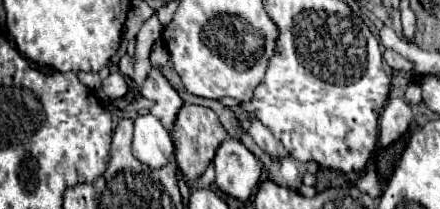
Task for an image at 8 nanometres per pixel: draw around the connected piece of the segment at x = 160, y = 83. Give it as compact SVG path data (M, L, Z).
M157 66L151 68L149 76L145 78L143 86L141 86L141 96L155 100L155 106L149 110L153 116L157 116L161 120L161 124L169 130L177 110L183 106L181 96L173 90L173 86L169 84L169 80L161 74L161 70Z

